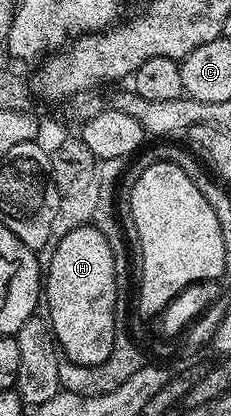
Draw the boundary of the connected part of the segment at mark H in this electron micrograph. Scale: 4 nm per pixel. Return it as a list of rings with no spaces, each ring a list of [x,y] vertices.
[[[87,223],[84,229],[69,228],[69,233],[55,242],[52,258],[46,261],[46,280],[42,285],[42,297],[48,301],[47,320],[56,338],[59,352],[79,365],[97,365],[110,355],[118,336],[116,330],[116,253],[113,242],[106,240],[101,231]]]

